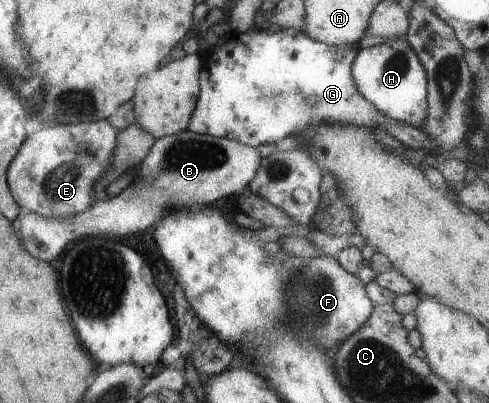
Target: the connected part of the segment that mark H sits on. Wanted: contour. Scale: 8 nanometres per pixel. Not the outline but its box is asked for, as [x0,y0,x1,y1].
[352,39,427,128]

